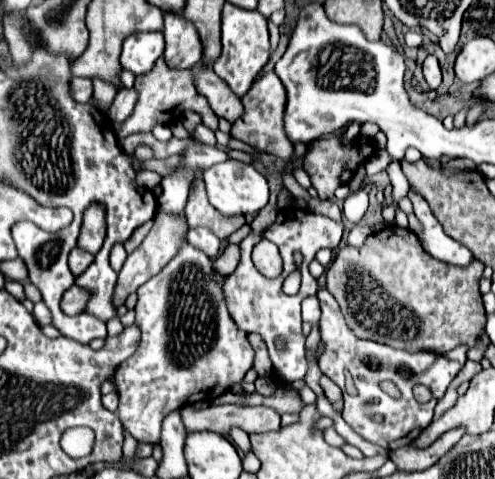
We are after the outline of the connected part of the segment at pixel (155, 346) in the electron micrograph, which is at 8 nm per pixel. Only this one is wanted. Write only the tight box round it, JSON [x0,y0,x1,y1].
[115,242,255,442]

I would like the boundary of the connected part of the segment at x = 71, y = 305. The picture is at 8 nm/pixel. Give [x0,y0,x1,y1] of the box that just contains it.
[61,284,91,316]

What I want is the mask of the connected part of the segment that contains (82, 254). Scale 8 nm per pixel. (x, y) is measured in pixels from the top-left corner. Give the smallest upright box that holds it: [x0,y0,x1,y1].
[69,248,95,276]

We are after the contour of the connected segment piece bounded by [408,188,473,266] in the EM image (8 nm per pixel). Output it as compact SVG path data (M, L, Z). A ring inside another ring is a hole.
M410 188L408 192L414 214L422 225L422 232L418 235L419 241L424 250L437 260L453 266L469 266L473 262L473 254L445 234L443 226L433 216L429 204Z

